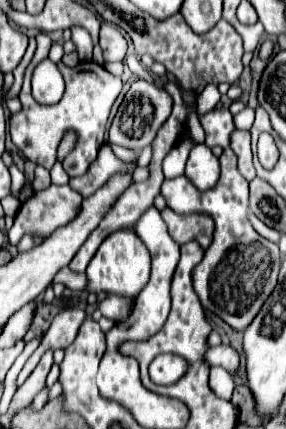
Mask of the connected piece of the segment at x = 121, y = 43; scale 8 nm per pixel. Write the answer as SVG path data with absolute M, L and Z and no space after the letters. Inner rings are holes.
M103 22L101 24L101 40L99 40L99 46L103 48L105 60L121 62L125 58L127 40L119 32L119 28L115 24L111 24L111 22Z

